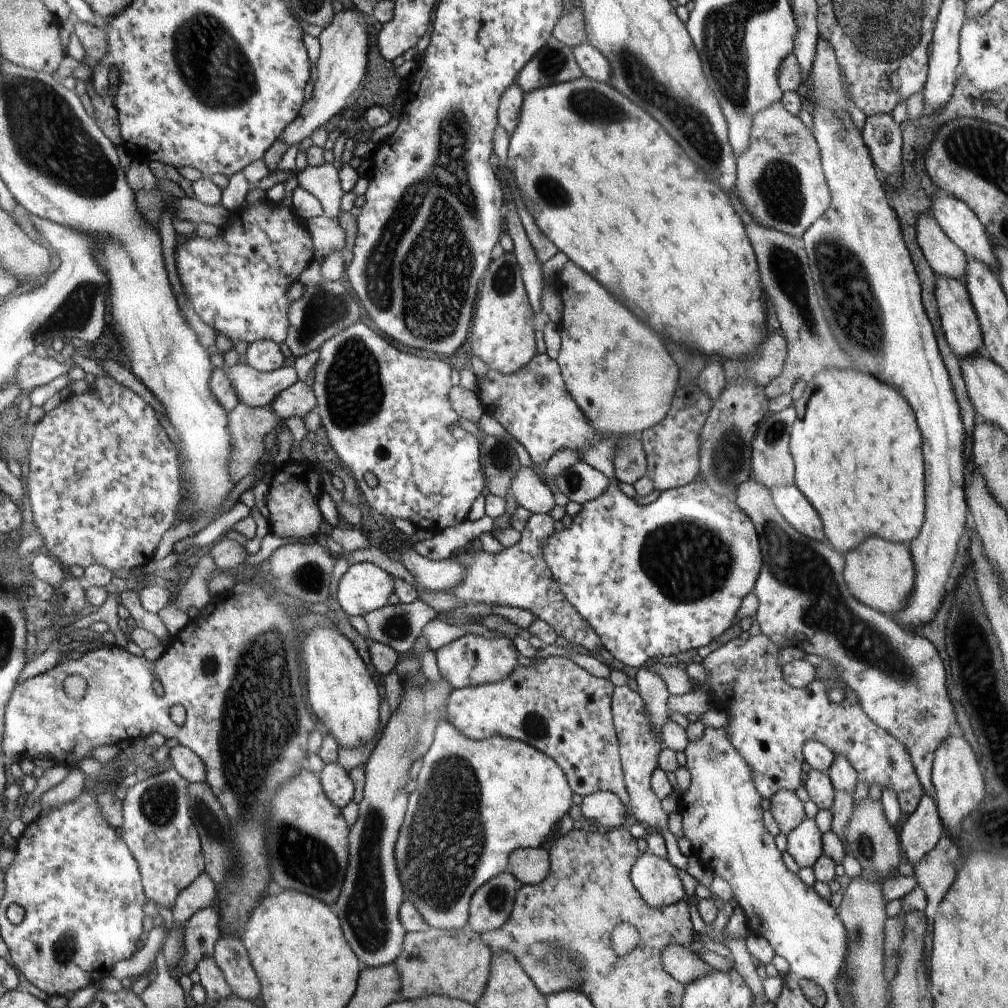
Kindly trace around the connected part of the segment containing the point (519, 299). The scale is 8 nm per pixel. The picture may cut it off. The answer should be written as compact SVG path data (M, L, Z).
M504 251L484 274L476 302L476 322L472 322L472 336L469 338L470 357L478 356L489 370L498 370L502 374L523 369L536 354L532 307L518 259L513 253Z

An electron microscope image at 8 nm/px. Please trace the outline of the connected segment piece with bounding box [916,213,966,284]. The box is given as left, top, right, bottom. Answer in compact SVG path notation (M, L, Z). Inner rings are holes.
M932 214L918 216L916 242L935 274L944 278L954 278L966 284L965 254L938 226Z

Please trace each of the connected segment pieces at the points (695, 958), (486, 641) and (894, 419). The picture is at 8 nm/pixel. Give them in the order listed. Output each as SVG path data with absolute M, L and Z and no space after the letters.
M671 944L660 954L663 968L684 986L696 982L698 978L708 978L712 974L712 966L702 960L698 950L692 950Z
M470 633L442 646L436 652L436 660L440 676L446 678L453 689L500 682L508 678L516 666L524 666L520 664L520 650L508 637L486 638Z
M854 367L848 368L848 370L826 368L820 370L819 374L816 374L806 382L804 392L802 392L802 394L800 394L800 398L798 398L798 400L794 400L791 405L794 406L794 410L796 411L796 421L794 424L794 429L791 431L790 438L790 449L791 454L794 456L795 463L795 485L799 487L799 489L803 491L805 495L807 495L808 502L811 502L813 507L814 502L816 502L815 509L818 511L819 517L824 518L824 530L828 530L828 532L826 532L827 543L844 555L846 552L851 552L854 550L856 546L860 546L860 544L862 544L862 542L864 542L868 536L880 536L880 538L884 538L884 540L888 540L888 542L898 542L898 544L914 540L914 538L918 536L918 532L920 532L922 524L924 524L924 512L926 512L926 508L924 508L924 506L926 506L926 504L924 504L924 500L926 500L926 498L924 498L924 488L926 488L926 480L924 480L924 478L926 478L926 476L924 476L924 474L926 472L926 468L924 468L924 458L922 458L922 450L920 450L920 446L922 446L922 434L920 434L918 420L914 420L914 411L912 410L911 404L908 402L908 400L904 400L904 398L902 398L902 396L900 396L900 394L898 394L896 389L894 389L892 386L888 386L887 383L880 382L876 377L869 374L864 374L864 372L857 370Z

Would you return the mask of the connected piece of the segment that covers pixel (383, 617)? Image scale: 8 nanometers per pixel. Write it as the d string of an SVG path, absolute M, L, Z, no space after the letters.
M422 599L404 604L387 604L374 612L364 614L370 641L390 646L399 655L408 652L423 634L424 626L436 619L434 611Z

